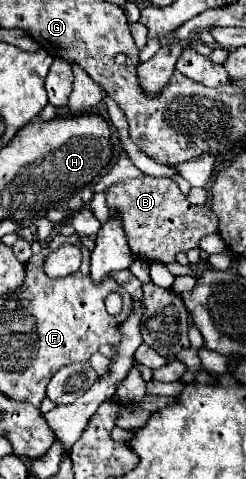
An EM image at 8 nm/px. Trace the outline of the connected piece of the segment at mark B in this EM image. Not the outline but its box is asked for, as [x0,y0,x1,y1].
[104,176,218,264]

